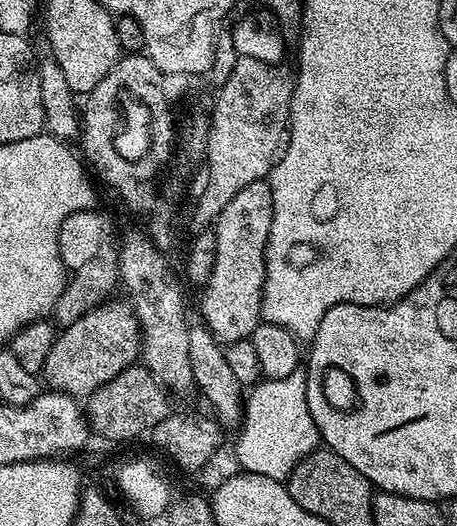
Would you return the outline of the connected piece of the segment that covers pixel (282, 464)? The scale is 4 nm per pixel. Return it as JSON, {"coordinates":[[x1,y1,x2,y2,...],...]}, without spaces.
{"coordinates":[[299,370,292,373,288,378,280,378,279,380,266,380,264,386,266,386,266,392,254,392,245,397,244,400,244,423,241,425,238,436,238,468,243,472,251,472,252,474,260,474,264,478,272,478,273,480,280,480,283,482,289,481,290,472,296,467,297,464,302,461,305,456,310,455,319,447,320,437,318,434,318,427,316,422,312,418,310,413,310,407,308,406,308,394,306,393,306,372]]}

